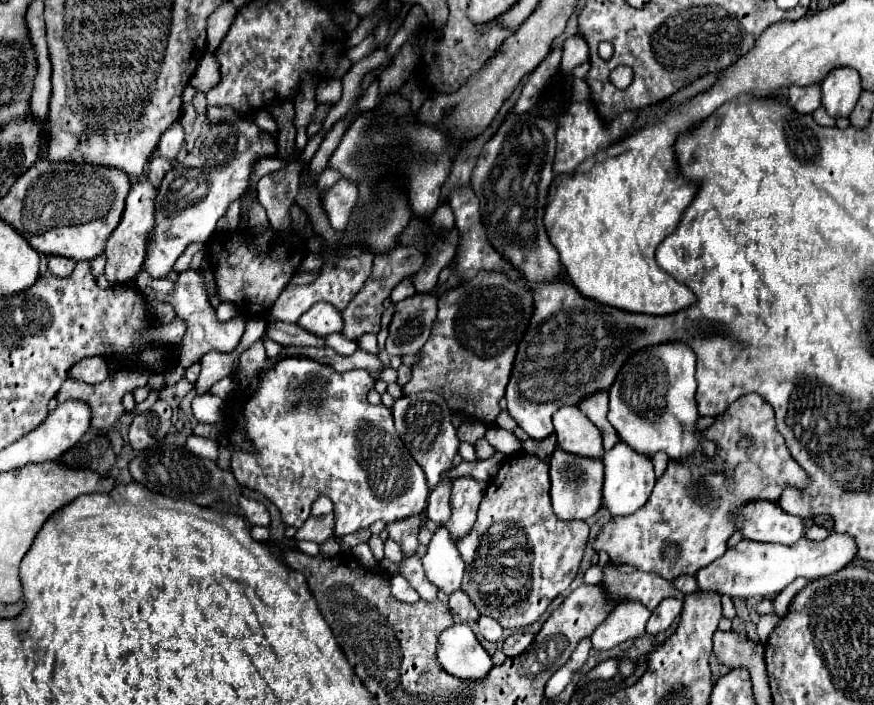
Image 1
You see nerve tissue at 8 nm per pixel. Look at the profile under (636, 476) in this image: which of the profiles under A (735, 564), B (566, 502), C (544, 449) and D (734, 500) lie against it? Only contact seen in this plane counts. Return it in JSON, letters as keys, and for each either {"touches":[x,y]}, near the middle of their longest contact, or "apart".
{"A":"apart","B":{"touches":[603,481]},"C":"apart","D":{"touches":[641,505]}}

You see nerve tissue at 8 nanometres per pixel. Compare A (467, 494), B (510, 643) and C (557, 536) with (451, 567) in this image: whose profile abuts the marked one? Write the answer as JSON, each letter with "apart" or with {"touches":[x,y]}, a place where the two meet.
{"A":{"touches":[448,534]},"B":"apart","C":{"touches":[463,562]}}

